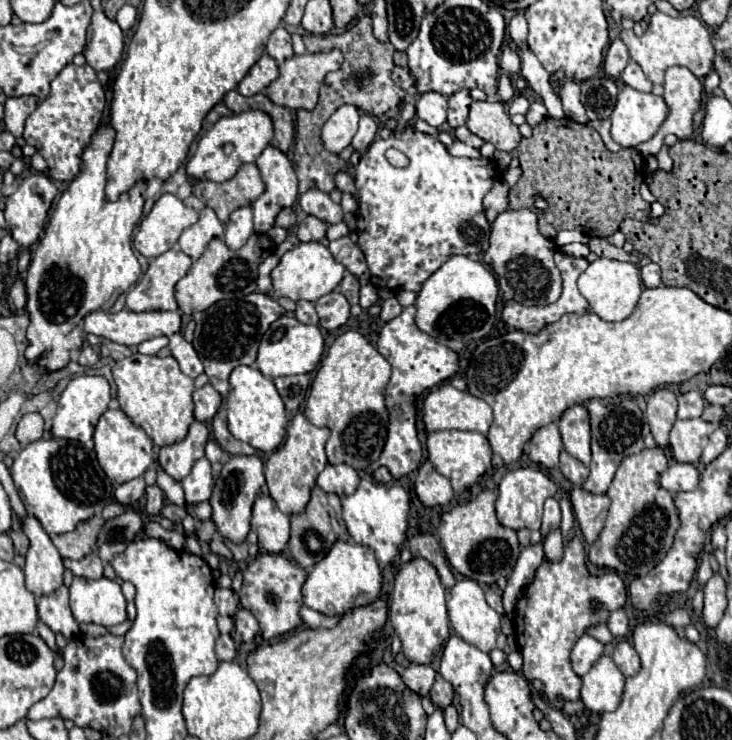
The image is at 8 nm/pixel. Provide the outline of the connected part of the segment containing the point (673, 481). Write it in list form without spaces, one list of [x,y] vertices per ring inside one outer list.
[[[672,462],[660,476],[662,488],[668,492],[680,492],[680,490],[692,490],[698,484],[698,468],[694,464],[684,462]]]

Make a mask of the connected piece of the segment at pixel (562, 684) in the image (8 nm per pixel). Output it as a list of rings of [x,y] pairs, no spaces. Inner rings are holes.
[[[578,538],[564,548],[564,556],[558,564],[542,562],[536,570],[534,580],[526,586],[516,604],[514,634],[524,656],[522,674],[528,680],[542,680],[546,686],[544,694],[550,702],[556,696],[562,696],[564,700],[580,698],[580,676],[576,676],[570,666],[570,650],[588,626],[604,624],[610,612],[622,608],[626,604],[626,596],[626,586],[616,572],[604,572],[598,576],[588,572],[584,544]],[[592,600],[602,604],[598,612],[590,612]]]

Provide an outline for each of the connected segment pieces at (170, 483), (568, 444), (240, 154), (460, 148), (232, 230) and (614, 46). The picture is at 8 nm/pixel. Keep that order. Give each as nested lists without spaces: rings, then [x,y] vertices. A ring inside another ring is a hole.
[[[156,464],[156,470],[158,470],[158,486],[164,490],[166,498],[168,498],[172,504],[176,504],[176,506],[186,508],[186,500],[184,500],[182,486],[180,486],[178,482],[174,482],[168,474],[164,474],[164,472],[160,470],[160,466],[158,466],[158,464]]]
[[[572,406],[558,422],[564,448],[582,464],[590,464],[590,416],[584,406]]]
[[[248,110],[234,116],[220,118],[198,142],[196,154],[186,164],[186,174],[196,180],[212,180],[212,182],[226,182],[230,180],[238,168],[246,162],[254,162],[260,152],[272,140],[272,120],[268,114],[260,110]]]
[[[454,140],[454,142],[448,146],[448,152],[450,152],[452,156],[468,156],[468,158],[478,158],[478,156],[480,156],[480,152],[478,152],[476,148],[470,148],[470,146],[462,144],[460,140]]]
[[[238,208],[236,212],[232,212],[230,222],[226,224],[226,232],[224,232],[224,242],[230,250],[238,250],[242,248],[248,238],[254,234],[254,226],[252,226],[252,208]]]
[[[616,38],[610,44],[610,48],[606,52],[606,58],[604,58],[604,72],[606,72],[606,76],[618,80],[622,76],[622,72],[624,72],[628,62],[630,62],[628,48],[626,48],[626,44],[620,38]]]

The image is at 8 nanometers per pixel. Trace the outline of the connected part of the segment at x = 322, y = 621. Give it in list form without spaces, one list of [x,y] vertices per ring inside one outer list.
[[[302,606],[300,610],[300,616],[302,616],[302,622],[308,626],[308,628],[334,628],[338,624],[338,616],[330,618],[330,616],[324,616],[308,606]]]

